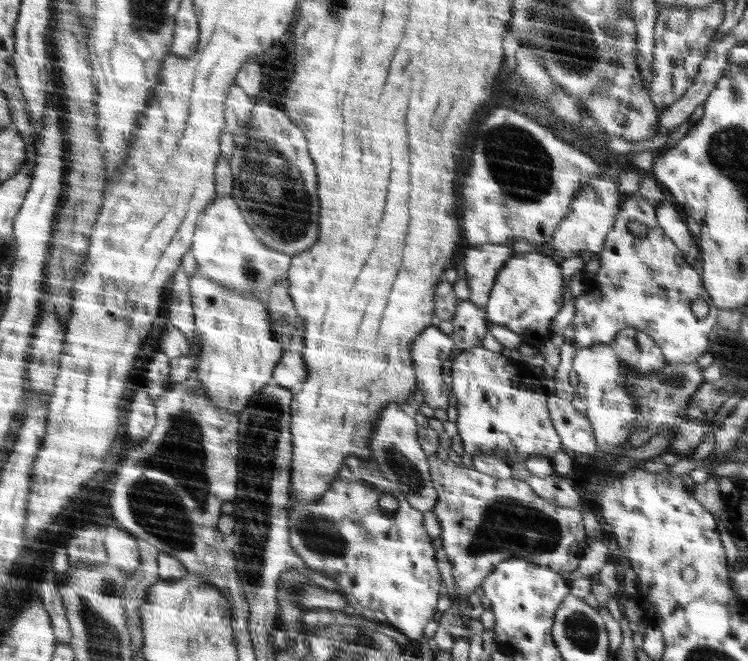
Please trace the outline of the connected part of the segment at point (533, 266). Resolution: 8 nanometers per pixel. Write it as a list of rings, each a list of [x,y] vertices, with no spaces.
[[[539,252],[515,253],[500,270],[495,286],[491,290],[490,300],[484,308],[487,320],[490,324],[499,324],[509,328],[522,338],[532,334],[546,335],[550,332],[555,316],[562,308],[562,288],[565,288],[562,267],[558,266],[554,260],[550,260],[550,256]]]

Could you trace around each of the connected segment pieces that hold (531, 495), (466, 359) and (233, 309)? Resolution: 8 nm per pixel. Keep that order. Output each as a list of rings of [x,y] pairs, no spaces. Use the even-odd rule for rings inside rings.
[[[443,453],[434,456],[429,455],[428,458],[431,462],[432,482],[435,484],[436,494],[439,494],[438,502],[436,502],[436,506],[434,506],[432,512],[438,516],[440,526],[442,527],[442,534],[439,537],[442,538],[443,548],[451,562],[452,576],[455,582],[454,592],[458,594],[457,598],[459,600],[461,594],[470,596],[474,592],[479,592],[480,583],[486,578],[486,575],[490,574],[494,570],[494,566],[502,562],[502,560],[506,560],[506,558],[522,558],[522,560],[528,561],[529,563],[551,568],[553,571],[565,574],[565,576],[569,576],[571,572],[574,572],[578,561],[582,560],[582,555],[588,545],[581,510],[563,508],[543,500],[530,489],[530,486],[525,481],[520,481],[513,477],[510,479],[496,479],[491,475],[483,474],[482,471],[474,470],[474,468],[468,468],[465,465],[458,466],[458,464],[451,462]]]
[[[482,345],[464,350],[454,360],[452,390],[457,398],[456,426],[466,454],[471,454],[472,457],[490,454],[512,466],[515,463],[525,463],[530,457],[552,457],[563,450],[563,443],[548,418],[546,393],[539,384],[539,379],[532,373],[522,376],[522,372],[514,368],[510,360],[502,356],[502,352],[490,352]]]
[[[198,266],[193,274],[192,279],[189,279],[189,288],[195,316],[195,328],[202,335],[202,352],[197,366],[197,377],[201,379],[207,397],[216,406],[226,408],[226,412],[237,414],[239,417],[252,401],[253,396],[269,384],[276,366],[282,360],[284,348],[275,339],[270,328],[267,306],[261,301],[260,296],[257,294],[249,294],[249,296],[235,294],[235,292],[227,290],[225,286],[204,277]]]

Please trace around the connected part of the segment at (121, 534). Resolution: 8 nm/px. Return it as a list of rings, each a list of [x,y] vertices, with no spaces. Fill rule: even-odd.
[[[110,524],[106,528],[104,544],[108,546],[108,556],[114,560],[114,564],[120,570],[124,570],[124,575],[128,574],[128,578],[130,578],[140,564],[136,538],[132,534],[120,530],[118,526]]]

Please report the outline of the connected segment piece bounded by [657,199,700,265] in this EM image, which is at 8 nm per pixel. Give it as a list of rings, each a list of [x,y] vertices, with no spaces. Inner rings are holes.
[[[664,199],[659,204],[657,211],[659,225],[664,234],[667,234],[667,237],[676,243],[676,246],[683,252],[687,262],[694,265],[697,262],[696,258],[698,258],[700,250],[698,250],[698,246],[696,246],[688,226],[686,226],[686,222],[678,214],[676,206]]]

